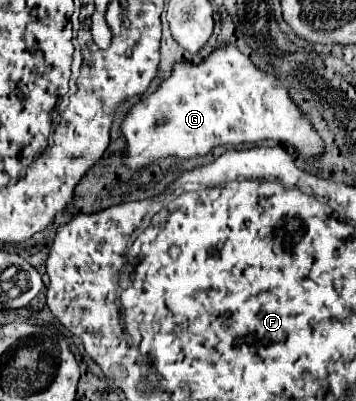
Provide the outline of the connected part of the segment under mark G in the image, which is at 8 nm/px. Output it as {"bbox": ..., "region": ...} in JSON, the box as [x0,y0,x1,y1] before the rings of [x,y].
{"bbox":[122,45,322,169],"region":[[[222,45],[200,65],[174,65],[172,75],[160,85],[160,89],[146,99],[142,99],[122,123],[122,133],[128,141],[128,167],[140,169],[158,157],[196,157],[206,155],[216,145],[238,145],[252,143],[258,139],[276,139],[294,145],[302,155],[316,157],[322,153],[322,141],[314,131],[308,117],[304,117],[298,107],[290,101],[288,91],[268,73],[256,69],[246,55],[242,55],[232,45]]]}

